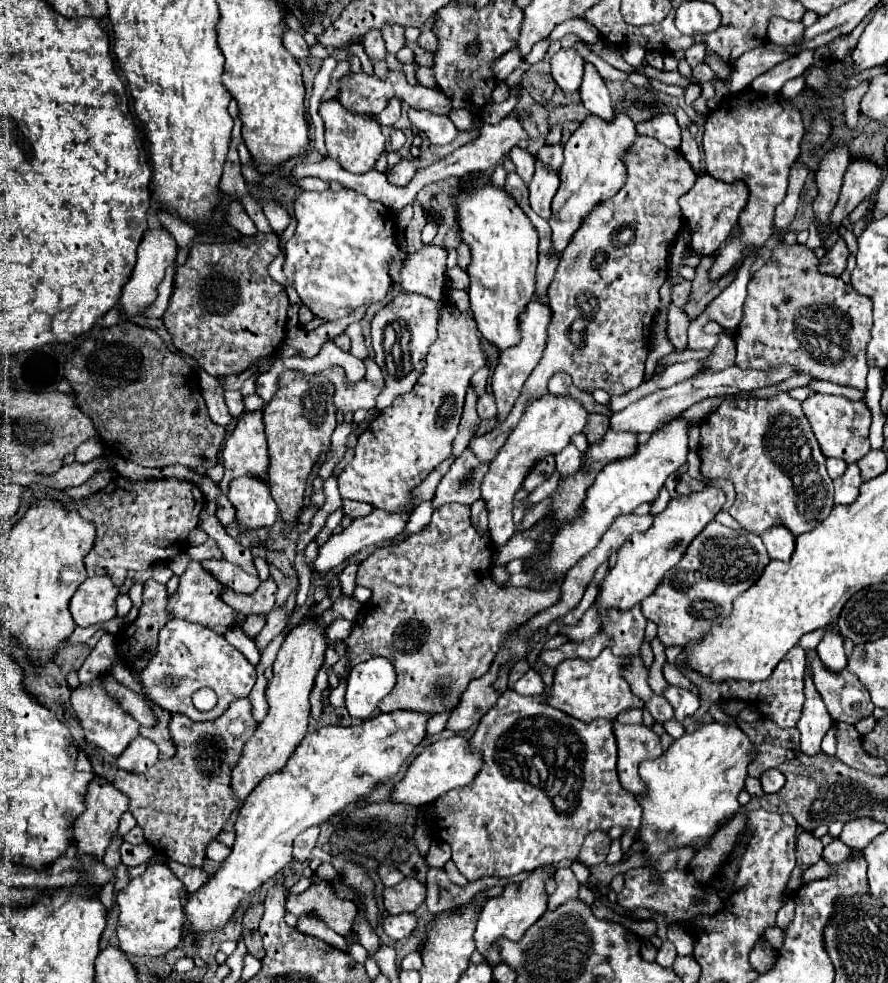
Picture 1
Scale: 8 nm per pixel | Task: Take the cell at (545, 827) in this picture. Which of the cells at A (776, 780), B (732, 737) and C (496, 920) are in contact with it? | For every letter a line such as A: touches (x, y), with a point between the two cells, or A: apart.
A: apart
B: touches (641, 811)
C: touches (536, 868)

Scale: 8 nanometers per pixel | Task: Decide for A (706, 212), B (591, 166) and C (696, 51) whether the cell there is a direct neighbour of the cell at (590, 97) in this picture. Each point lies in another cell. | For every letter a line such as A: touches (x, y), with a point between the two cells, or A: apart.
A: apart
B: touches (602, 118)
C: apart

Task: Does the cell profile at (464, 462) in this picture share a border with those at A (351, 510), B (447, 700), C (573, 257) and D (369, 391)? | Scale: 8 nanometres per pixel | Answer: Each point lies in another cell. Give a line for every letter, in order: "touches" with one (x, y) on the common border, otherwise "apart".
A: apart
B: touches (453, 502)
C: touches (476, 456)
D: apart

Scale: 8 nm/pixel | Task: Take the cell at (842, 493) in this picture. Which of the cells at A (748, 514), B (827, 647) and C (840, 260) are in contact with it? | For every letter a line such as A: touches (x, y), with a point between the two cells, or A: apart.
A: touches (833, 492)
B: apart
C: apart

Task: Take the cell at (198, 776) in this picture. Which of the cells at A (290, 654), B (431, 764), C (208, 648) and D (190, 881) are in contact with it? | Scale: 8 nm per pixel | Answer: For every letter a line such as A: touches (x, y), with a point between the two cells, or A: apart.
A: touches (236, 764)
B: apart
C: touches (209, 719)
D: touches (184, 864)

